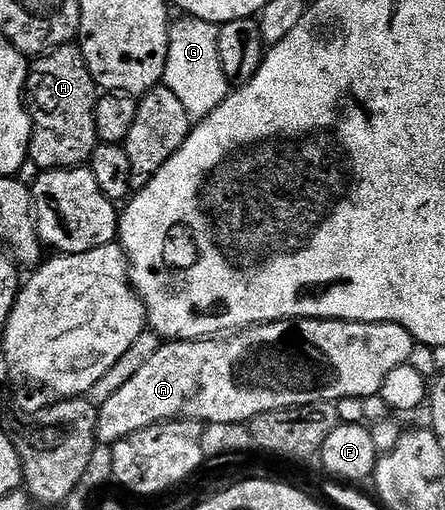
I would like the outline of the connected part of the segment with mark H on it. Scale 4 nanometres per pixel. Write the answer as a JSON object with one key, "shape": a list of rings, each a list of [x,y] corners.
{"shape":[[[80,45],[60,46],[38,57],[29,67],[27,86],[34,94],[33,106],[31,102],[33,139],[29,142],[28,161],[34,162],[41,172],[85,166],[99,145],[95,128],[99,89]]]}

